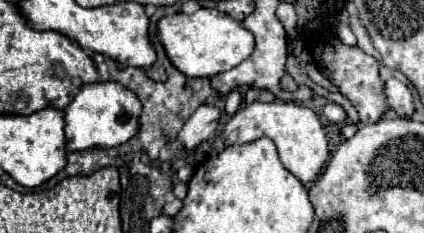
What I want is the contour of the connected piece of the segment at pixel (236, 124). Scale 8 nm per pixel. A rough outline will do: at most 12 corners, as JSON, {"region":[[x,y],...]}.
{"region":[[296,102],[242,106],[226,144],[270,138],[300,182],[328,160],[318,116]]}

